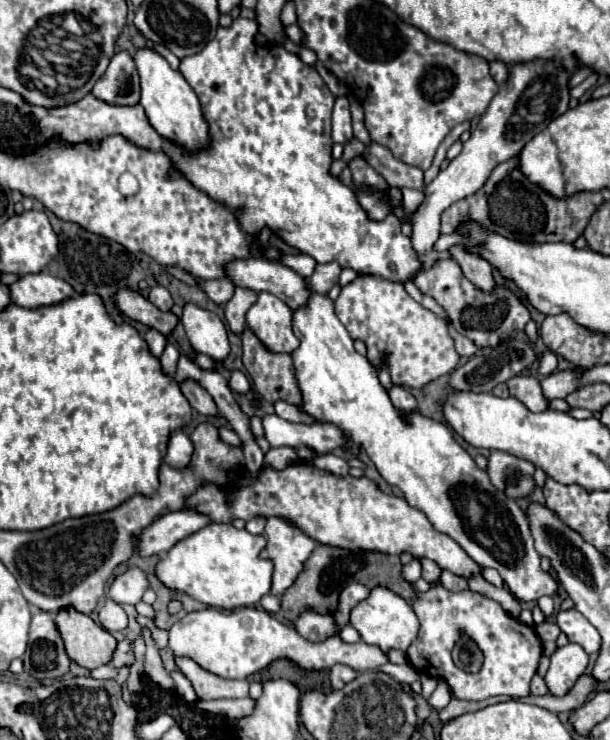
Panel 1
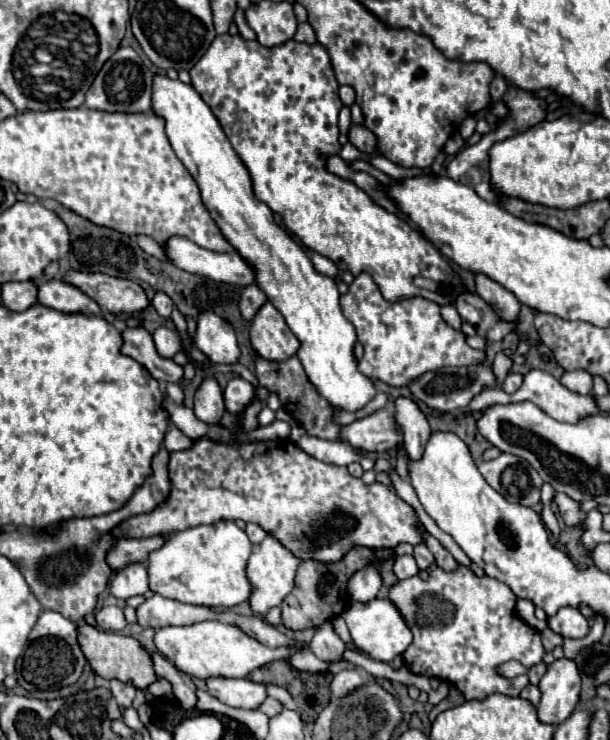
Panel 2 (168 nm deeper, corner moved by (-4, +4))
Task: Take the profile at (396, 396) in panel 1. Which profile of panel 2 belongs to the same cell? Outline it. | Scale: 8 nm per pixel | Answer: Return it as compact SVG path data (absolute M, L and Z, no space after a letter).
M407 397L395 399L395 417L399 417L399 425L403 425L405 435L405 451L409 461L419 461L425 451L425 443L431 435L425 413Z

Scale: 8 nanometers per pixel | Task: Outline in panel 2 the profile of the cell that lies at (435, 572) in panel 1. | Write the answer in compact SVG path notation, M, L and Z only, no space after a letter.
M419 543L419 545L415 545L415 553L413 553L413 557L415 557L415 561L417 561L417 565L419 565L419 569L427 569L433 561L435 561L435 557L433 557L433 553L423 545L423 543Z

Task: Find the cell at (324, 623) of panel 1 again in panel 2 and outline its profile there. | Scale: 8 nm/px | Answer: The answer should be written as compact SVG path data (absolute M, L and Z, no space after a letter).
M327 621L321 627L317 627L317 633L315 633L313 641L309 643L309 649L315 653L317 659L337 663L337 661L343 661L345 643L333 633L331 623Z

